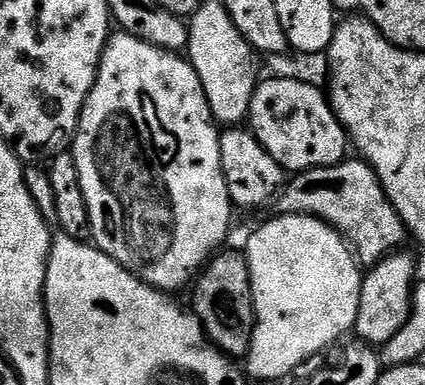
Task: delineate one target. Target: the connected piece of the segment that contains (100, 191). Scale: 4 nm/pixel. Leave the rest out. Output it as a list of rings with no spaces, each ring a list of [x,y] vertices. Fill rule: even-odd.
[[[110,34],[101,53],[101,63],[97,66],[97,76],[93,82],[93,88],[87,101],[81,107],[77,133],[71,144],[75,169],[79,169],[79,185],[83,189],[83,197],[87,201],[89,234],[95,246],[103,253],[110,255],[115,261],[122,263],[130,273],[144,281],[149,287],[156,287],[158,291],[166,293],[177,293],[173,291],[181,291],[185,286],[188,288],[200,276],[209,260],[226,246],[225,238],[229,235],[229,222],[232,221],[233,214],[235,214],[233,202],[229,200],[227,193],[227,181],[223,177],[221,168],[220,140],[218,124],[213,118],[209,102],[203,93],[203,81],[199,81],[199,73],[195,73],[195,69],[184,54],[164,51],[147,41],[139,41],[139,37],[134,35]]]

